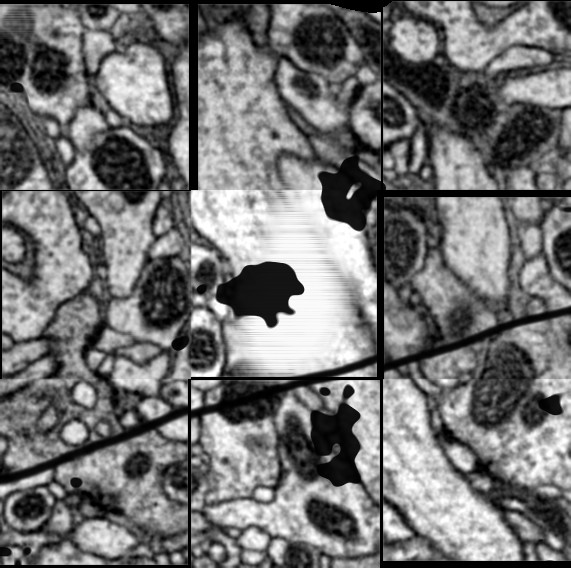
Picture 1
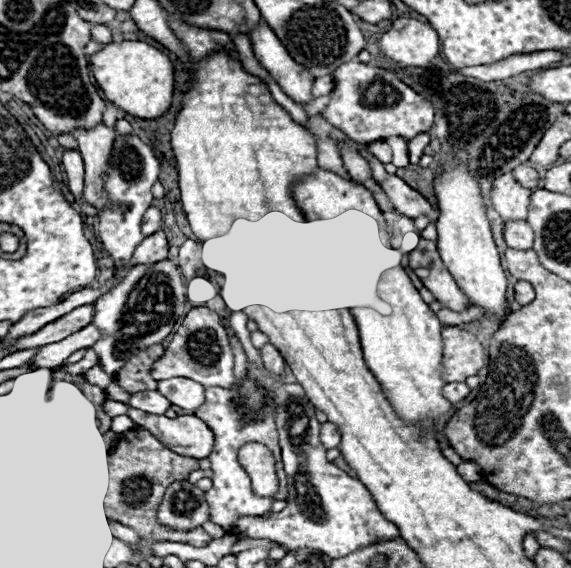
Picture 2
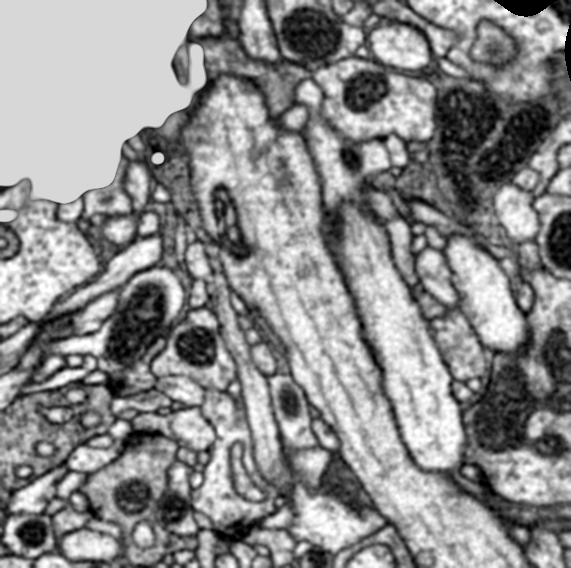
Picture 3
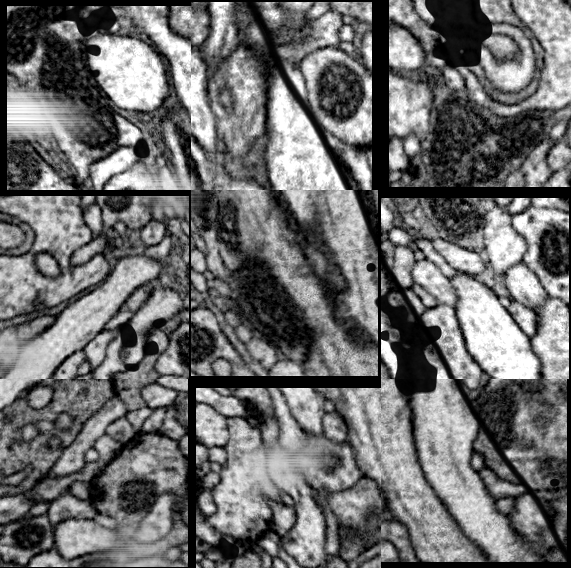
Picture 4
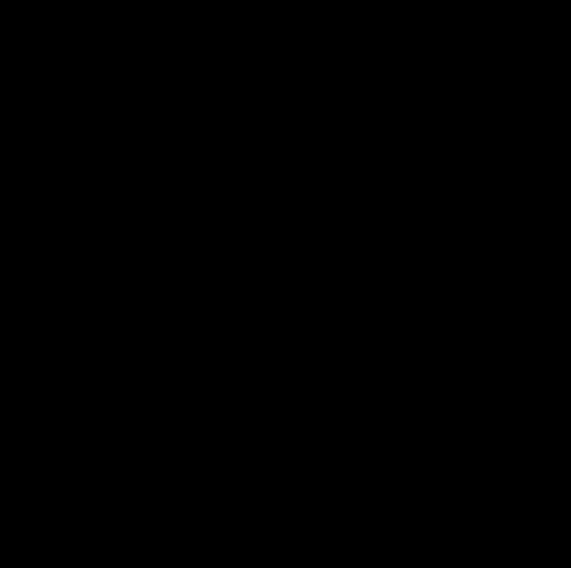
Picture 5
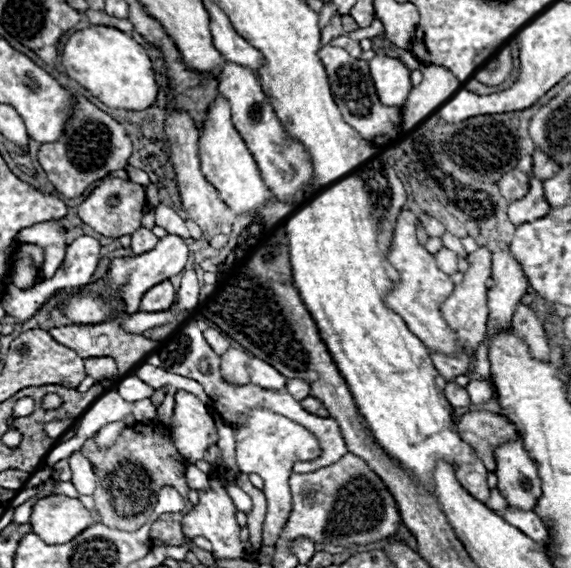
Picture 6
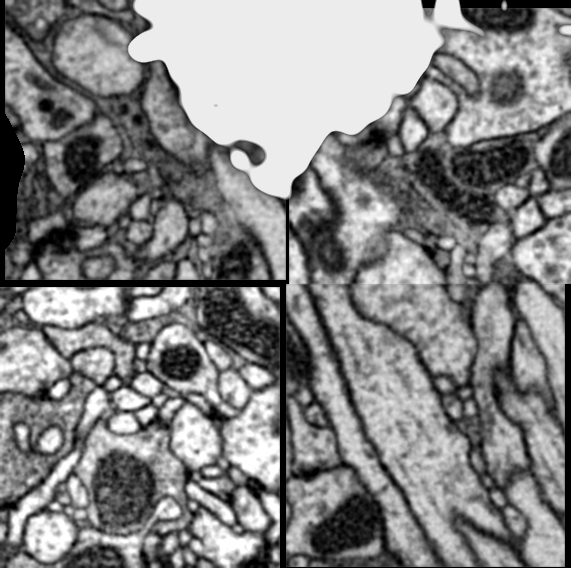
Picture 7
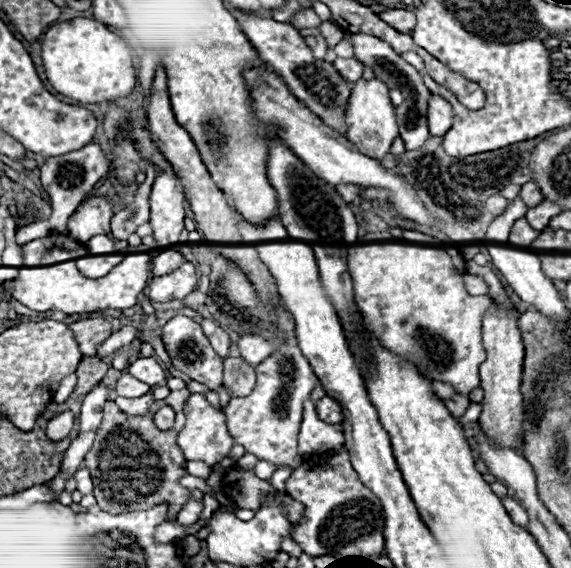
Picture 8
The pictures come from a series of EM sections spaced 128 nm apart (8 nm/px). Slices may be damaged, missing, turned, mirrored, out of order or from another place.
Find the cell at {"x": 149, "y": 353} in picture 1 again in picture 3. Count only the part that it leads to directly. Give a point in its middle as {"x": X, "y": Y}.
{"x": 138, "y": 378}

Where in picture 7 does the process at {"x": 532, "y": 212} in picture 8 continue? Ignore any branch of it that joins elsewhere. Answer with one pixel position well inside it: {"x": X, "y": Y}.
{"x": 554, "y": 203}

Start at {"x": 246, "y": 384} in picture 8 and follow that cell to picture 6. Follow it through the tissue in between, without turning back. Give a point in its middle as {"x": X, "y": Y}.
{"x": 234, "y": 363}

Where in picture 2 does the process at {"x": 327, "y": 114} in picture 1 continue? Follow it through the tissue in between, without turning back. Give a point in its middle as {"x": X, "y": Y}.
{"x": 294, "y": 78}

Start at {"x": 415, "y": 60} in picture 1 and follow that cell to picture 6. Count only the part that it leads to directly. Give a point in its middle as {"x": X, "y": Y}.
{"x": 394, "y": 81}

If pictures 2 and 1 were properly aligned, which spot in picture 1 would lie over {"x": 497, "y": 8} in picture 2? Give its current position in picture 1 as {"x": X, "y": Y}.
{"x": 501, "y": 10}

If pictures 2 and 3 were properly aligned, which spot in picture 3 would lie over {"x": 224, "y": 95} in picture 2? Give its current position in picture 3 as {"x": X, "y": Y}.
{"x": 220, "y": 93}

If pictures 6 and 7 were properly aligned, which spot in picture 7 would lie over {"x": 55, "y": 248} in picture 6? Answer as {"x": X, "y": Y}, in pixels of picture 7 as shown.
{"x": 49, "y": 240}

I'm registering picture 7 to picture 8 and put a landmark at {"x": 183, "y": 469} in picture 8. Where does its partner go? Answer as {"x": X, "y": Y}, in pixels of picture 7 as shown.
{"x": 177, "y": 478}

